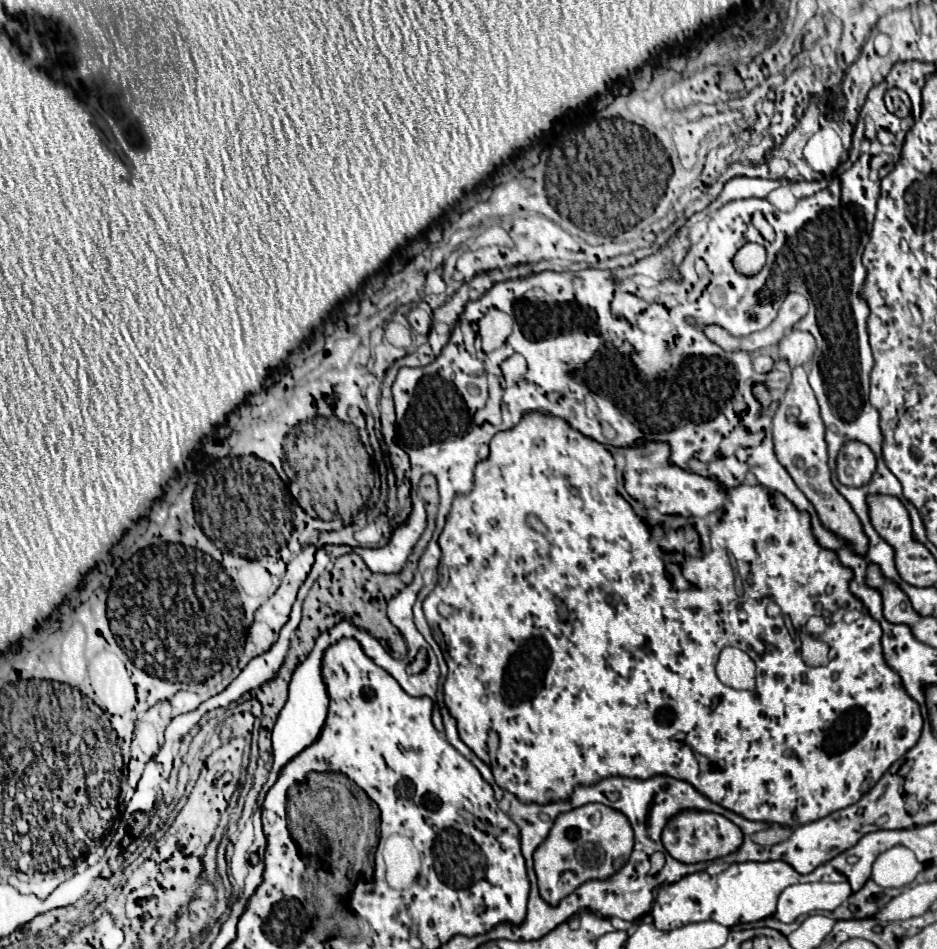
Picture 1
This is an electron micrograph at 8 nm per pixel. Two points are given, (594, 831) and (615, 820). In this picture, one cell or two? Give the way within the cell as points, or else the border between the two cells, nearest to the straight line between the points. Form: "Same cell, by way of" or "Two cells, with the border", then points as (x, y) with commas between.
Same cell, by way of (605, 828)

